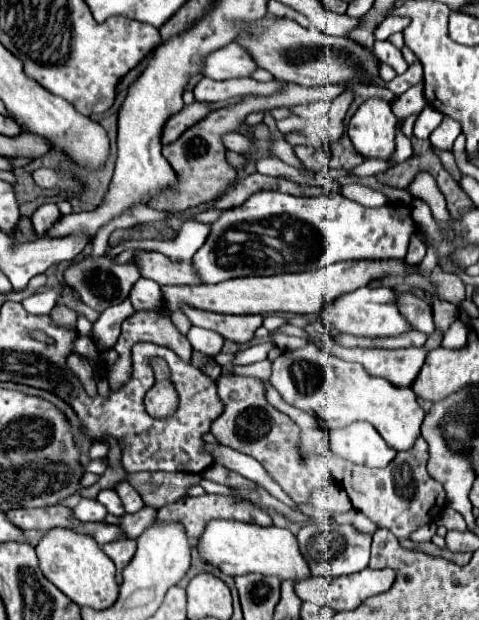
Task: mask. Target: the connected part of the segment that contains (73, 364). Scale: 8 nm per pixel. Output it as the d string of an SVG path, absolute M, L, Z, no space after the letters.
M75 353L75 355L71 355L71 359L67 359L67 365L69 365L69 369L73 373L79 375L81 383L85 385L85 391L91 397L97 395L97 385L95 385L95 379L93 379L93 367L89 365L89 361L87 359L79 359L79 355Z

